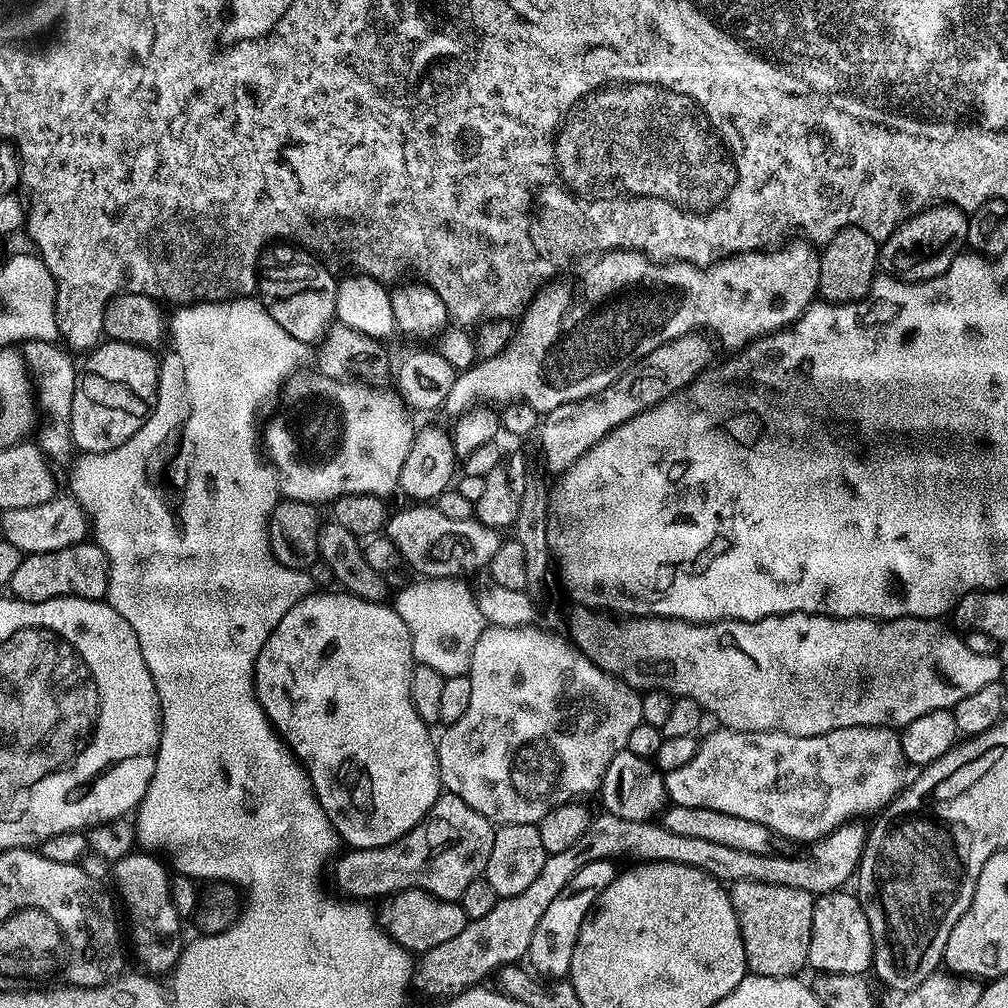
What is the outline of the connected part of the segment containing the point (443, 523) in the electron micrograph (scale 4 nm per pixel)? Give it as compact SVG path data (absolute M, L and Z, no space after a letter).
M416 502L408 507L412 508L393 511L389 515L386 534L399 546L401 561L413 573L420 572L416 574L424 578L464 578L467 572L487 569L490 558L494 558L502 542L501 533L497 529L475 518L466 522L454 522L428 502Z

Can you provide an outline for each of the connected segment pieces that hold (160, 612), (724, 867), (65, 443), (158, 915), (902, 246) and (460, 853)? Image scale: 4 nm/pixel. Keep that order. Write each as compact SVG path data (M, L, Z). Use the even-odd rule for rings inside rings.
M256 298L219 300L218 302L210 302L209 304L185 304L177 307L173 312L176 313L170 316L172 352L166 353L160 360L160 385L156 391L156 403L152 405L152 414L150 417L150 429L152 428L152 432L148 432L149 430L138 431L133 434L125 444L109 452L86 452L77 455L77 460L72 464L72 489L70 489L70 492L75 500L80 503L80 509L84 511L85 516L87 516L90 521L90 532L94 537L94 542L103 550L108 559L108 595L106 597L106 603L114 610L118 610L118 614L122 614L122 618L126 618L126 622L130 622L130 626L134 626L134 634L138 634L138 646L142 646L142 658L146 658L146 666L154 678L154 686L158 690L158 698L160 699L160 745L158 746L158 754L156 755L154 774L150 778L150 786L146 790L146 794L142 798L139 808L137 808L134 813L136 839L139 847L144 850L151 850L156 854L163 854L165 857L172 852L176 852L176 858L170 862L172 868L180 864L180 852L188 852L188 856L184 856L184 860L192 860L192 872L196 872L196 875L194 875L192 879L197 882L231 882L239 887L243 887L245 884L260 886L260 892L256 892L256 894L246 894L246 900L254 900L254 902L246 902L246 908L268 908L268 902L260 902L260 900L288 900L290 888L314 886L315 880L320 880L321 877L323 877L323 868L328 864L326 859L332 855L335 857L337 855L336 847L341 847L342 844L340 837L336 835L330 818L326 818L326 810L322 810L319 795L313 790L312 780L308 777L307 772L304 771L303 764L301 764L300 761L297 760L295 754L289 750L288 745L281 740L279 732L277 732L276 729L272 727L270 721L268 721L268 715L262 710L262 706L256 697L256 663L258 662L258 654L262 654L262 646L266 646L266 638L270 638L270 634L274 634L274 626L278 626L278 622L282 622L282 618L286 618L286 610L290 610L302 598L312 595L314 587L310 580L310 574L306 570L297 570L295 568L282 566L282 562L278 562L278 558L274 558L274 554L270 550L270 542L268 541L268 519L278 503L278 476L272 468L271 470L268 469L267 466L260 461L260 456L256 453L256 430L253 423L256 420L256 410L259 408L260 403L275 390L276 383L278 383L279 380L280 383L287 381L288 377L291 376L300 365L303 365L300 363L307 358L308 352L310 356L310 348L309 345L298 342L298 338L286 334L286 330L282 330L282 326L278 326L278 322L274 322L274 318L270 318L270 314L266 311L265 305Z
M600 814L600 817L593 819L588 825L588 829L574 842L574 846L569 846L567 850L549 854L546 862L542 862L542 870L538 870L538 878L522 890L522 894L513 896L499 897L490 914L483 915L477 920L469 920L468 925L462 930L462 934L457 934L447 942L442 942L442 946L434 946L434 950L423 953L419 957L418 967L414 972L414 984L418 989L421 988L428 996L444 996L451 998L460 992L465 992L468 988L475 988L481 982L493 975L498 969L507 964L515 964L523 961L528 954L530 938L534 936L534 926L538 926L542 914L546 914L546 906L562 894L566 882L582 870L590 862L599 860L611 860L621 862L635 862L636 864L653 864L654 862L674 862L682 866L694 866L706 874L710 874L715 880L731 886L734 882L766 882L770 886L790 886L794 890L806 890L811 892L813 897L825 896L827 892L838 892L845 887L844 884L855 877L860 861L864 854L864 842L866 839L865 829L859 828L859 823L849 822L841 828L836 828L829 836L815 841L811 845L812 860L802 860L789 854L779 856L767 856L766 854L749 854L747 850L733 850L731 846L721 846L715 842L705 842L703 838L686 838L682 834L674 834L674 830L666 830L663 823L649 822L646 820L631 820L621 816L610 816Z
M28 340L21 345L20 353L25 362L27 362L27 368L29 370L29 377L31 378L34 390L37 397L37 403L39 409L44 413L48 414L49 418L52 420L52 428L46 429L38 439L39 447L42 452L49 457L53 456L62 456L65 454L67 448L71 447L71 416L72 416L72 406L73 406L73 394L74 386L76 385L76 373L77 367L74 366L71 358L73 357L63 348L60 347L57 343L53 341L46 340Z
M133 850L129 856L123 856L111 865L111 879L116 879L120 900L132 923L132 948L136 951L136 960L148 974L170 971L180 957L182 947L181 941L172 940L182 924L182 917L174 910L174 902L170 902L170 872L166 864L164 869L163 863L165 864L163 859L147 851Z
M941 202L933 204L932 207L914 214L896 229L890 238L886 238L880 244L880 263L879 267L885 273L895 274L901 280L929 280L938 278L954 262L956 256L965 251L968 243L968 229L970 227L970 216L963 208L956 207L951 202Z
M444 792L430 810L402 838L381 848L354 848L339 857L336 878L343 893L356 898L391 897L407 888L417 888L443 900L459 901L466 886L483 877L494 846L496 828L478 810L466 806L453 792Z

